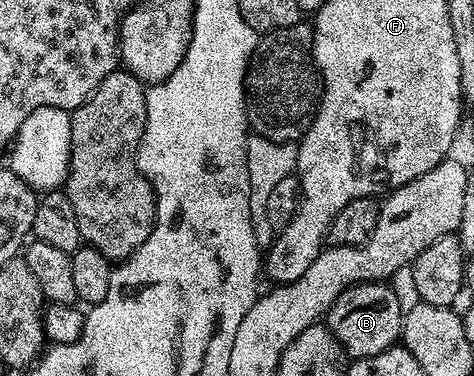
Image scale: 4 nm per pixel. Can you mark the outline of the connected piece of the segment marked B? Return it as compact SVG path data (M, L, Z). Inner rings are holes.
M385 282L372 284L352 284L329 307L327 327L339 341L346 357L362 360L375 354L383 354L383 350L394 347L401 340L403 323L403 307L397 292Z

